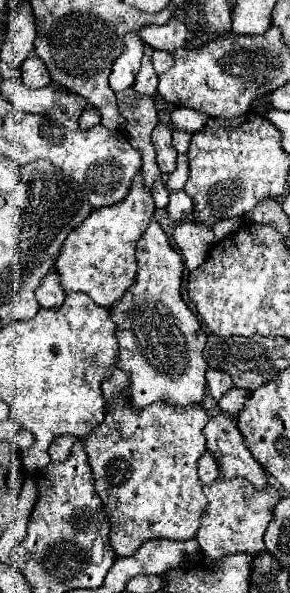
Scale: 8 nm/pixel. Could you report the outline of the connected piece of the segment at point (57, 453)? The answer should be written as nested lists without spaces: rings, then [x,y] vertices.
[[[68,434],[68,436],[58,436],[58,438],[50,444],[50,450],[48,450],[52,462],[64,462],[64,460],[68,460],[74,442],[76,442],[76,436],[70,436],[70,434]]]

